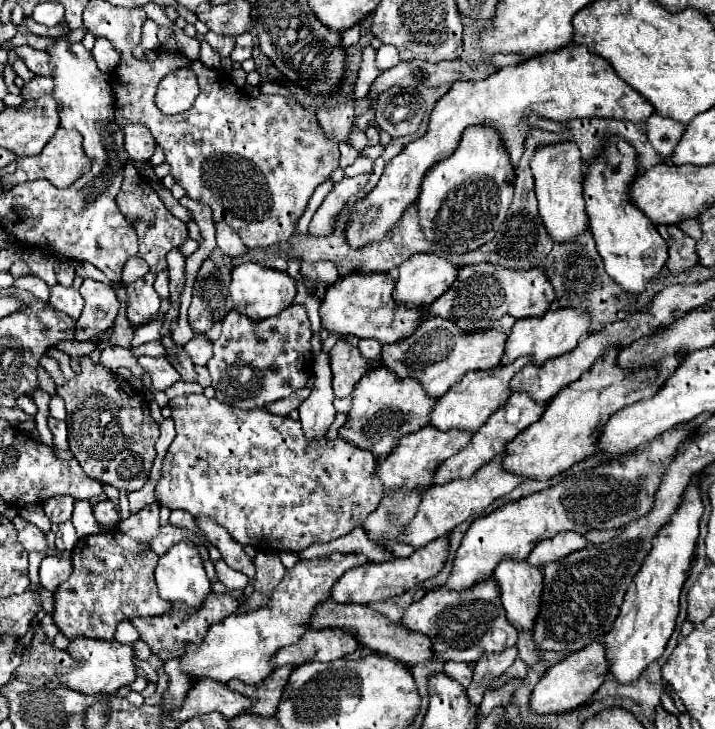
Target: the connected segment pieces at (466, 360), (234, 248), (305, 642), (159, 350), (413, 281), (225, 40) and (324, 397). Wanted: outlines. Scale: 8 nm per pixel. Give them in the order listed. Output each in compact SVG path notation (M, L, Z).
M426 317L418 323L416 331L402 341L384 345L382 363L400 379L412 377L422 383L432 399L440 399L452 385L456 385L468 371L494 369L504 353L504 343L514 325L514 317L502 317L492 329L478 333L464 333L452 321L442 317Z
M216 223L216 241L218 241L218 247L222 249L222 253L226 253L230 257L238 257L248 251L244 247L244 243L238 239L238 235L224 223Z
M308 629L298 643L278 649L270 657L270 663L272 663L272 667L280 667L280 665L298 667L298 665L310 663L310 661L330 663L330 661L340 659L348 653L354 653L356 649L358 649L358 641L354 639L354 635L350 635L346 631Z
M160 339L144 343L144 345L140 345L140 347L134 349L136 357L140 357L140 355L162 355L162 353L164 353L164 345L162 345Z
M418 253L410 259L406 259L400 265L400 277L396 281L396 289L392 293L394 301L398 305L406 305L406 307L428 307L432 305L442 293L446 293L446 289L454 283L458 275L458 267L454 267L452 263L448 263L446 259L432 255L432 253Z
M208 31L208 33L204 35L204 39L210 43L210 47L212 47L220 57L230 57L230 51L234 49L234 37L230 37L230 35L218 35L218 33Z
M320 353L320 357L314 359L314 381L316 385L310 397L298 409L302 431L308 441L322 439L336 419L336 409L332 405L332 371L326 353Z

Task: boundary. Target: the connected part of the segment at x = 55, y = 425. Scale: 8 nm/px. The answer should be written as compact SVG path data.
M48 417L48 427L50 427L52 435L54 435L54 447L58 447L58 449L68 449L66 423L64 423L64 421L58 421L58 419L54 419L54 417Z

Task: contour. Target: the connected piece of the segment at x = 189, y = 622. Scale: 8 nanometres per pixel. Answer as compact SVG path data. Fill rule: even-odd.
M210 593L204 601L204 605L200 609L186 609L182 603L172 603L172 611L166 613L166 615L160 615L160 617L132 617L130 623L132 627L136 627L136 631L140 633L140 641L148 643L152 653L158 655L160 661L170 661L172 657L176 657L176 653L182 653L184 651L184 645L190 643L190 641L202 641L208 627L212 623L218 623L222 619L226 619L228 615L232 613L238 613L238 607L240 607L240 599L232 599L228 595L216 595L216 593Z

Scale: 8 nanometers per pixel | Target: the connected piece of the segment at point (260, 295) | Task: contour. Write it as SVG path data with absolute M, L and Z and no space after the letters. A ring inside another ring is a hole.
M242 263L234 267L232 271L232 283L230 283L230 295L234 301L234 309L252 321L262 321L268 317L278 315L286 307L292 305L296 295L296 283L294 279L284 271L274 269L262 269L256 263Z

